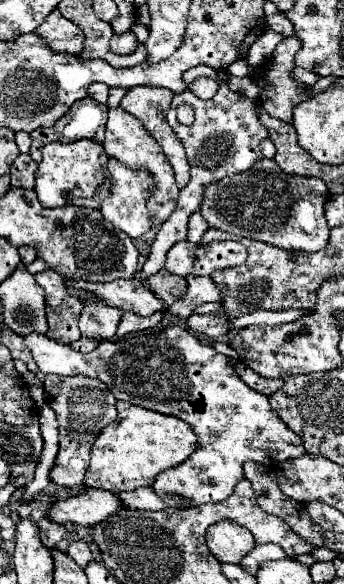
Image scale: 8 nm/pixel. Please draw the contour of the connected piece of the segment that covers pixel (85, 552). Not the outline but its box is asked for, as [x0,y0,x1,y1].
[68,540,92,568]

